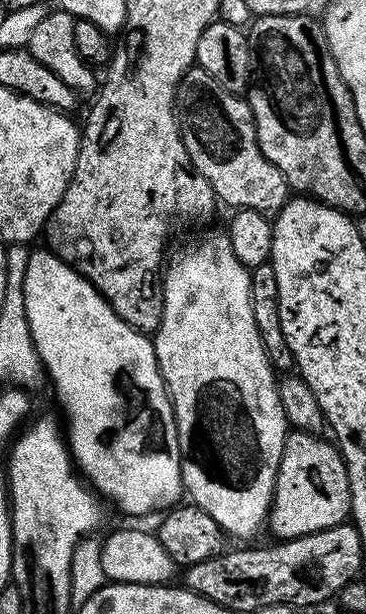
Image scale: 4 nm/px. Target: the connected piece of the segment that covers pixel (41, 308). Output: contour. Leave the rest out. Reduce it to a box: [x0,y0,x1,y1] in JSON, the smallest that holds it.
[25,251,184,517]

